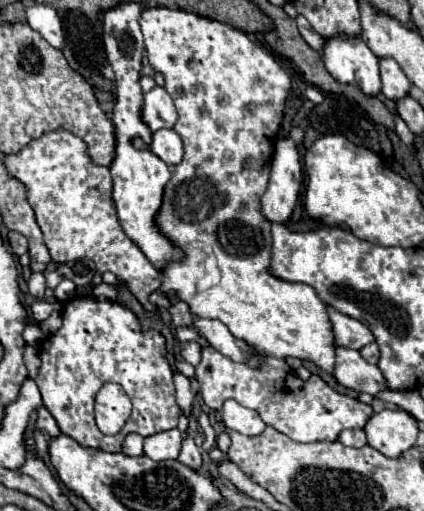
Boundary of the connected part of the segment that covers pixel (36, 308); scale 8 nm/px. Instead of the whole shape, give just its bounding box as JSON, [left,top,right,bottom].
[31,300,61,324]

